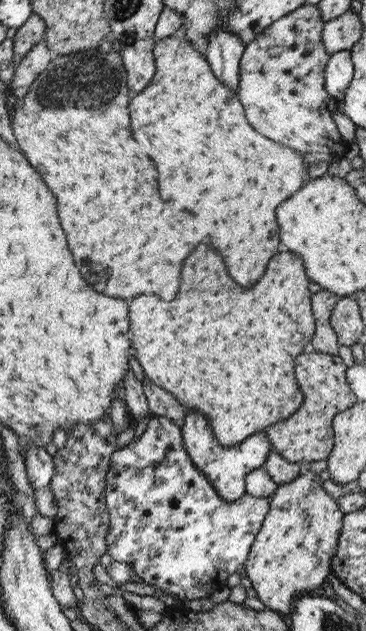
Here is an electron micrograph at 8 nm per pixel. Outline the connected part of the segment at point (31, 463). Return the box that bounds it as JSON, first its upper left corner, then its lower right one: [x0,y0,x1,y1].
[23,445,54,490]

